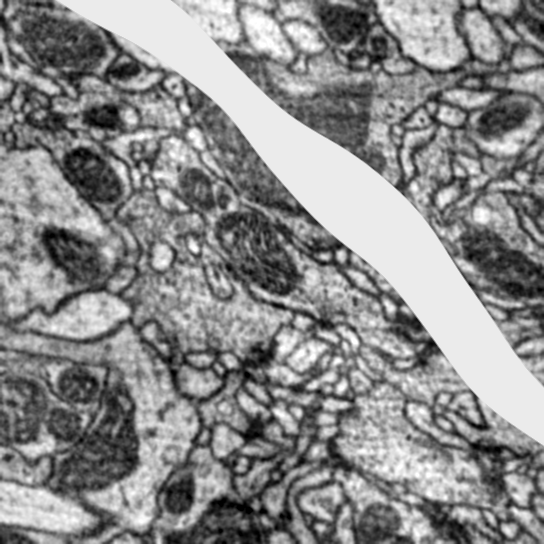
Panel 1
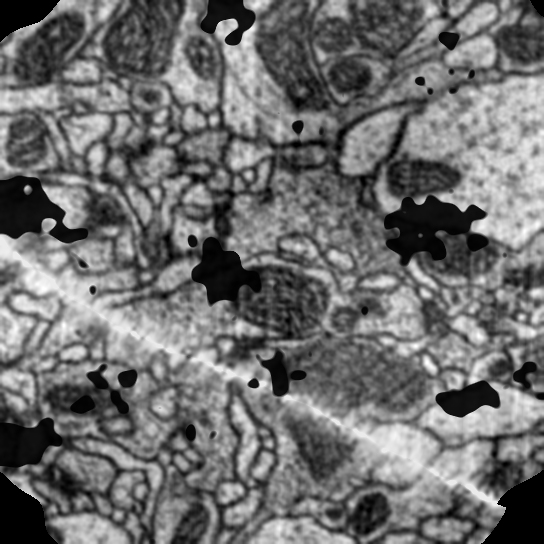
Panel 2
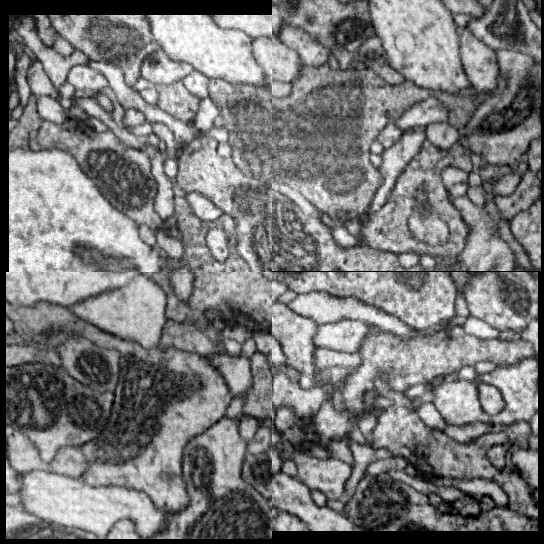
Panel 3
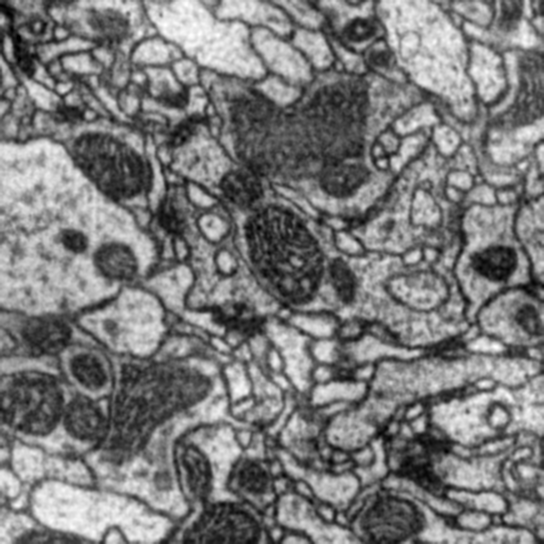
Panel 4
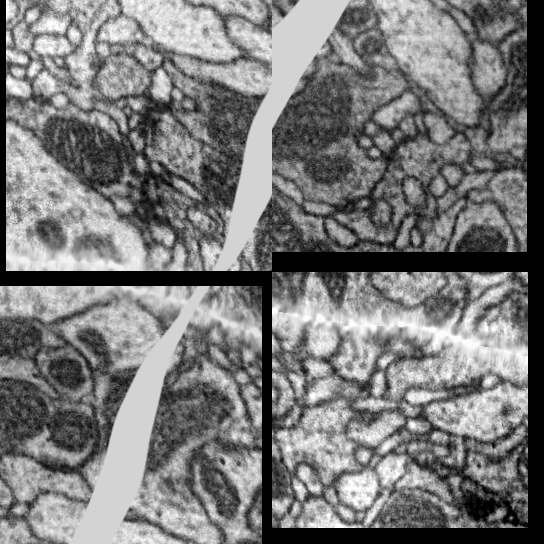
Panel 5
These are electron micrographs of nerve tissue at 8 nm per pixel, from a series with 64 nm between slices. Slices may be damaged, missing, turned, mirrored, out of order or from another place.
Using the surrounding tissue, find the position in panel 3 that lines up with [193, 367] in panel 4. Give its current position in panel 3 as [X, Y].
[199, 362]

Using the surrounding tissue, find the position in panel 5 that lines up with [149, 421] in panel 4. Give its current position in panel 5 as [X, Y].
[166, 445]

